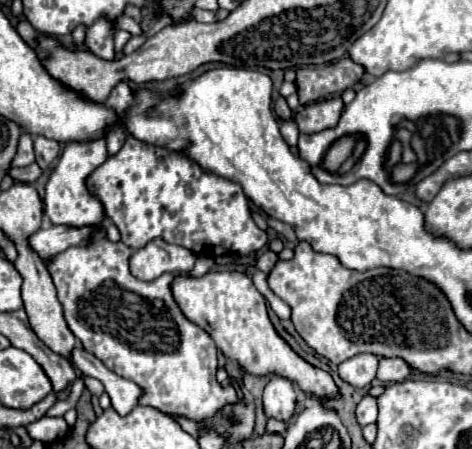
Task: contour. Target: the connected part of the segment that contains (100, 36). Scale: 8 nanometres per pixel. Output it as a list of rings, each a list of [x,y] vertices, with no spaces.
[[[100,18],[86,30],[86,48],[102,60],[114,60],[114,26],[110,20]]]

